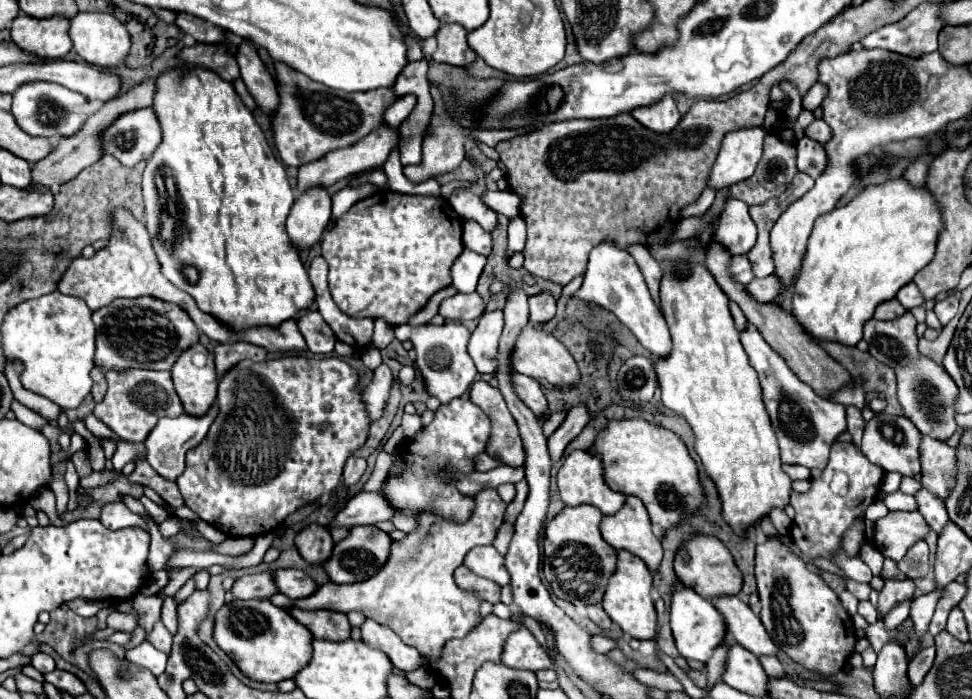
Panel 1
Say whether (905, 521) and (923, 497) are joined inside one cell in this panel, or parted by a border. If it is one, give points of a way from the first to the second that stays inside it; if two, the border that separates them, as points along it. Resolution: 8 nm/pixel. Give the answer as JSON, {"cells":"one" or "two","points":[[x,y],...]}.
{"cells":"two","points":[[918,510],[923,515],[923,518],[925,518],[926,523],[929,524],[929,526],[931,527],[931,531]]}

